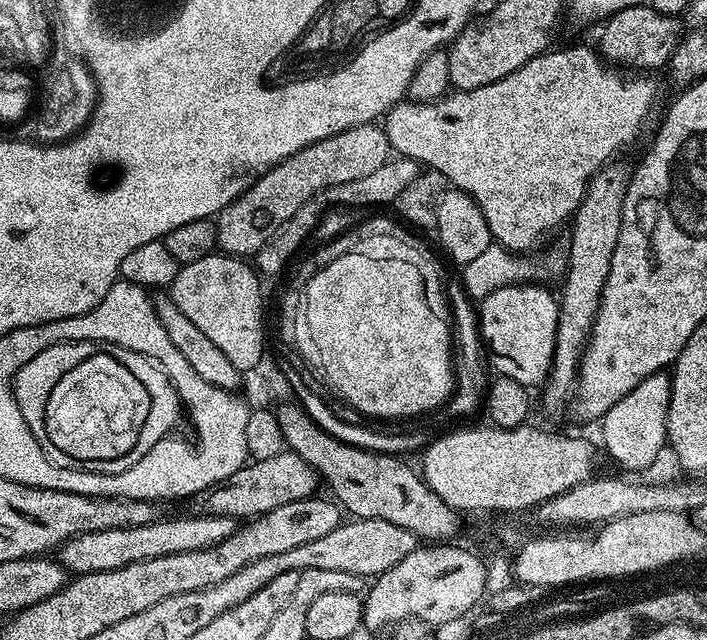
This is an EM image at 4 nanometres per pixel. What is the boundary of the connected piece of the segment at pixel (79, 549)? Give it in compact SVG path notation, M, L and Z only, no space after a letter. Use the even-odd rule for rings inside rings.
M176 516L173 520L161 518L146 526L126 526L118 530L94 530L70 538L58 549L58 559L69 573L85 576L91 572L118 570L134 562L146 562L150 558L162 558L168 554L186 554L190 550L202 550L220 544L236 531L238 524L231 516Z

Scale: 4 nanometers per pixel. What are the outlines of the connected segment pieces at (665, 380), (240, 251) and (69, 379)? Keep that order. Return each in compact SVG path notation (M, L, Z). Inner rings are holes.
M667 371L656 372L650 378L646 378L642 382L638 382L638 386L634 386L634 390L630 390L630 394L626 394L622 398L622 402L614 402L614 406L610 406L610 410L599 421L600 436L604 439L604 448L621 464L624 468L648 468L660 456L660 451L665 451L666 441L668 438L668 407L670 406L670 394L672 393L672 377Z
M376 122L347 128L330 138L319 140L298 150L298 154L275 164L260 179L254 181L241 196L237 196L232 203L220 211L216 229L217 249L221 253L237 258L255 257L256 251L280 229L282 222L286 222L286 218L290 218L290 214L294 214L294 210L298 210L298 206L302 206L307 200L314 198L314 194L318 194L324 188L338 186L342 182L354 182L354 178L366 178L366 174L374 174L374 170L378 170L378 166L382 166L389 158L388 139L383 127Z
M100 357L80 365L55 388L48 405L48 428L61 448L112 448L124 436L130 450L146 411L147 396L140 384L120 365Z

